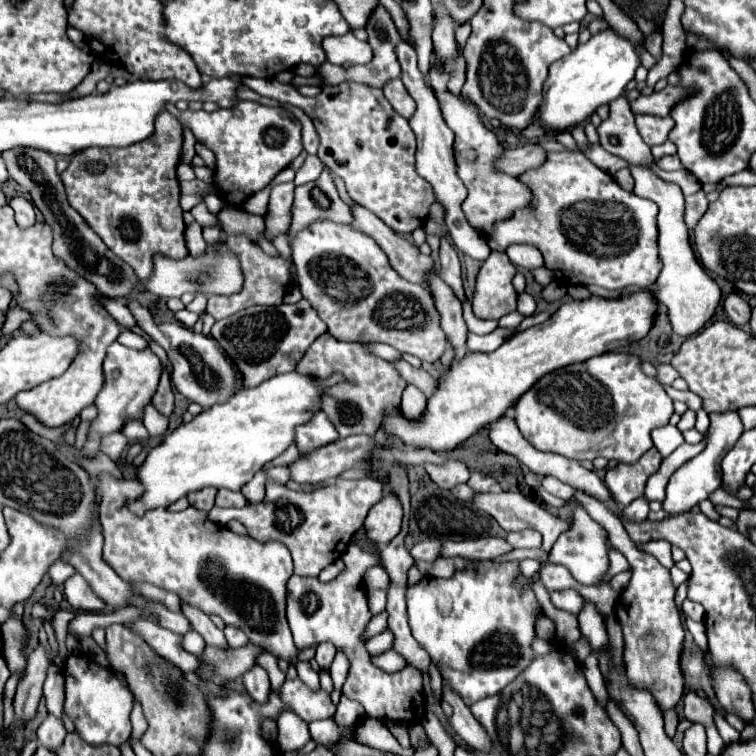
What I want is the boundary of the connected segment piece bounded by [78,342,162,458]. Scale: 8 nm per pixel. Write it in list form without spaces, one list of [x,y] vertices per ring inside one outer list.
[[[114,342],[108,348],[102,370],[104,370],[104,388],[98,392],[94,400],[94,406],[98,408],[98,416],[90,422],[88,440],[84,448],[78,452],[82,458],[94,458],[100,452],[100,440],[110,432],[120,432],[126,422],[130,420],[142,422],[144,408],[152,402],[152,396],[156,394],[162,368],[160,368],[160,360],[150,350],[138,352],[122,346],[120,342]]]

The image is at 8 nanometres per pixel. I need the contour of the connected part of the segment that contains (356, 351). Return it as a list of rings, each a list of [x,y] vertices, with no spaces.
[[[328,332],[318,336],[304,358],[298,362],[296,370],[310,372],[312,376],[330,376],[330,372],[342,372],[346,376],[346,384],[338,384],[338,388],[330,388],[326,392],[326,400],[322,400],[322,410],[330,416],[332,424],[340,432],[342,438],[354,434],[374,436],[384,418],[388,414],[396,414],[400,408],[400,396],[404,392],[404,378],[396,372],[394,364],[378,358],[360,342],[340,342],[334,340]]]

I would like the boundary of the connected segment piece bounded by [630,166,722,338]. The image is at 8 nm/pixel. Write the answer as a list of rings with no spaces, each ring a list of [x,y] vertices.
[[[630,166],[630,172],[636,182],[634,192],[640,198],[648,198],[658,206],[658,232],[660,232],[658,250],[660,250],[662,270],[652,288],[656,290],[658,300],[668,308],[672,330],[678,336],[690,338],[712,318],[714,310],[720,304],[722,292],[718,284],[706,274],[706,270],[702,268],[690,246],[690,232],[684,224],[684,196],[680,186],[674,182],[664,182],[658,174],[654,174],[646,166]]]

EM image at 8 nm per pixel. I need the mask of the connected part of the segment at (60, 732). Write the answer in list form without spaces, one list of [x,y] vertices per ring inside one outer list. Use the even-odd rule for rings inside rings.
[[[48,714],[46,720],[40,724],[38,728],[38,742],[50,750],[54,750],[56,746],[62,744],[62,740],[66,738],[66,728],[62,724],[60,718]]]

